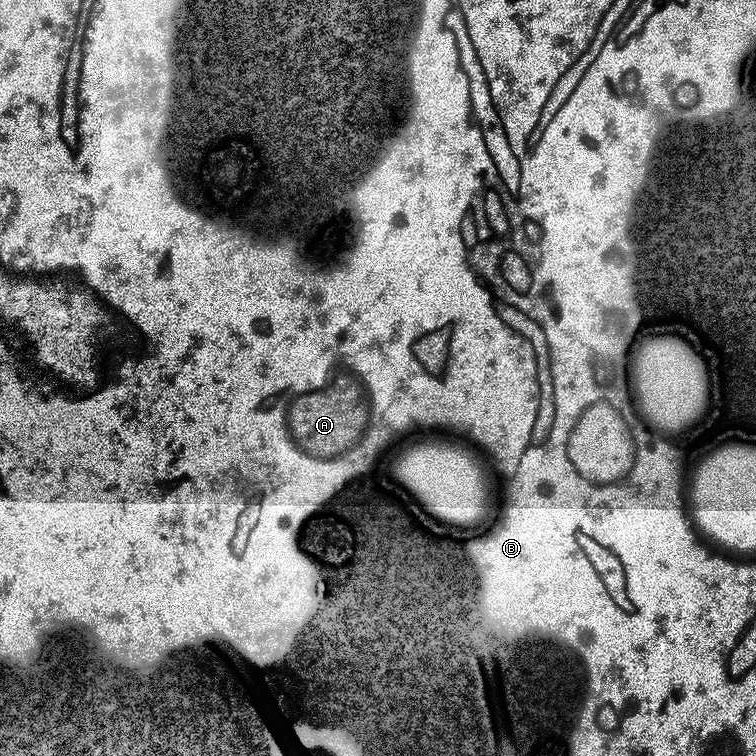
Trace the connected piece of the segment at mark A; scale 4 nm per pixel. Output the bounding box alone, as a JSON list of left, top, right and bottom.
[284,360,376,460]

